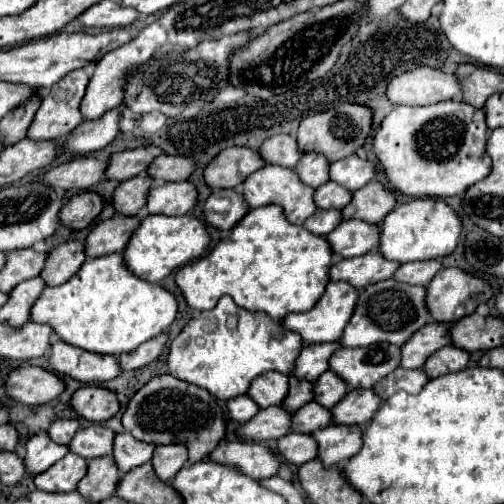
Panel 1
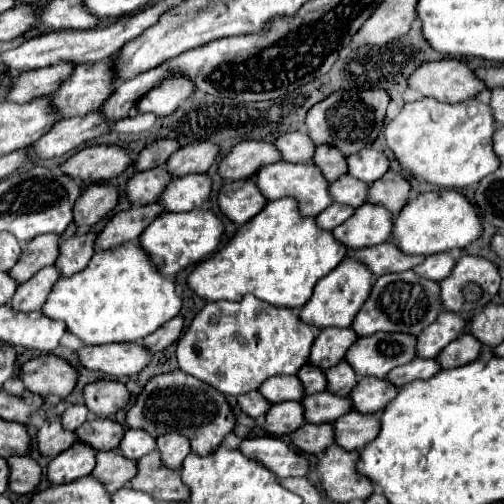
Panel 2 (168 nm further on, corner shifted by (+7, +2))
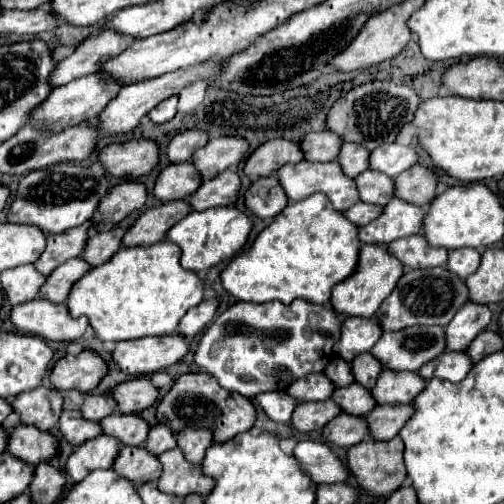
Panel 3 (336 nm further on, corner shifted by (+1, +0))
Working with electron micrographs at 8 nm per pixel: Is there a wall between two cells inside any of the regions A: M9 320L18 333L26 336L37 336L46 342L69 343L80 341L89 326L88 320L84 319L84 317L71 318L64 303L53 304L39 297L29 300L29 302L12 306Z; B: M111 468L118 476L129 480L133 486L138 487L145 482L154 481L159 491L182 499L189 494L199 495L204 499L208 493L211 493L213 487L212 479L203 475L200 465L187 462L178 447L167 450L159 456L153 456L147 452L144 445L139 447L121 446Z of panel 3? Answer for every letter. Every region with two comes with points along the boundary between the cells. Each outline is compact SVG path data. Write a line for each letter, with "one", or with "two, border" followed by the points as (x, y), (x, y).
A: one
B: two, border (158, 456), (161, 472), (155, 481)

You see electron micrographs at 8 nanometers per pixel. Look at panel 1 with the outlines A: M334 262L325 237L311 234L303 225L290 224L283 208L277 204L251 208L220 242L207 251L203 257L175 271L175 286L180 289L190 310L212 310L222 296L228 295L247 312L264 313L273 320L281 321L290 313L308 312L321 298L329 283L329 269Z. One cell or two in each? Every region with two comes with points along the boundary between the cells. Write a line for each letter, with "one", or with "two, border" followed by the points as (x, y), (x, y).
A: one

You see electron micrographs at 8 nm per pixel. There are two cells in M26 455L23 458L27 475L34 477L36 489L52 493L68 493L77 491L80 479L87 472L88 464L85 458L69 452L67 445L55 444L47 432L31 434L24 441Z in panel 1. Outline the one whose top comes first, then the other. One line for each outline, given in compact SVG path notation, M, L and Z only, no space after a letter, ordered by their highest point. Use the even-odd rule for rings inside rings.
M47 432L31 434L24 441L26 455L23 458L27 475L34 477L40 472L48 470L52 464L68 455L67 445L55 444Z
M68 452L67 456L58 460L45 470L34 476L36 489L52 493L68 493L77 491L80 479L87 472L85 458Z

